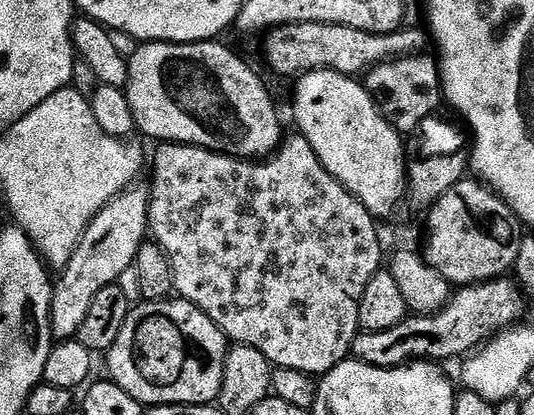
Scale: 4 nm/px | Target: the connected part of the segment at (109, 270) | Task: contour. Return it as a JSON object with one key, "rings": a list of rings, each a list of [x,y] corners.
{"rings":[[[134,183],[111,199],[111,203],[104,205],[95,219],[91,219],[87,231],[81,236],[71,259],[53,286],[49,318],[51,331],[58,342],[74,340],[79,327],[83,327],[83,319],[87,319],[91,299],[95,299],[103,287],[118,284],[123,271],[133,267],[139,247],[145,244],[149,233],[149,199],[148,188],[144,184]]]}

